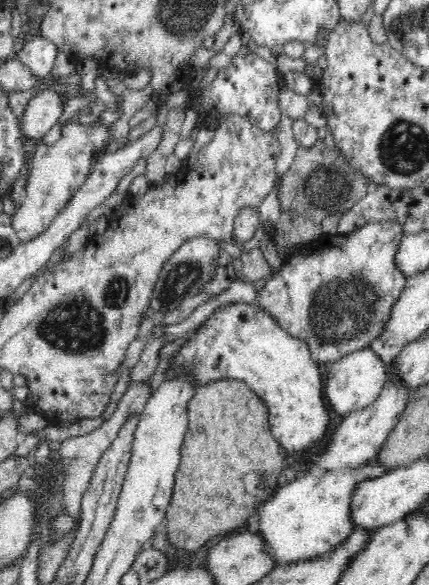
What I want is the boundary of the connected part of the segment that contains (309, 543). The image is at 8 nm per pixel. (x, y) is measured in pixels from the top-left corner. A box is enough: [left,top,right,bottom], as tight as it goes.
[257,459,386,565]

